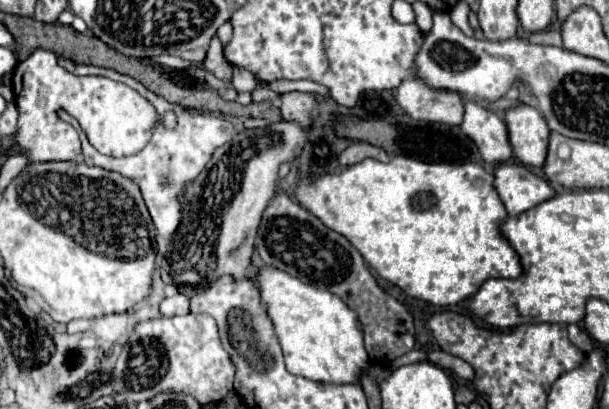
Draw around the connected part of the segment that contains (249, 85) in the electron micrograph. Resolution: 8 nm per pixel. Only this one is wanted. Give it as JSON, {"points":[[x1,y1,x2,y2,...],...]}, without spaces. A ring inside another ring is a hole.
{"points":[[235,68,233,70,233,86,237,92,253,92,259,86,259,78,253,76,251,72,247,72,245,68]]}

